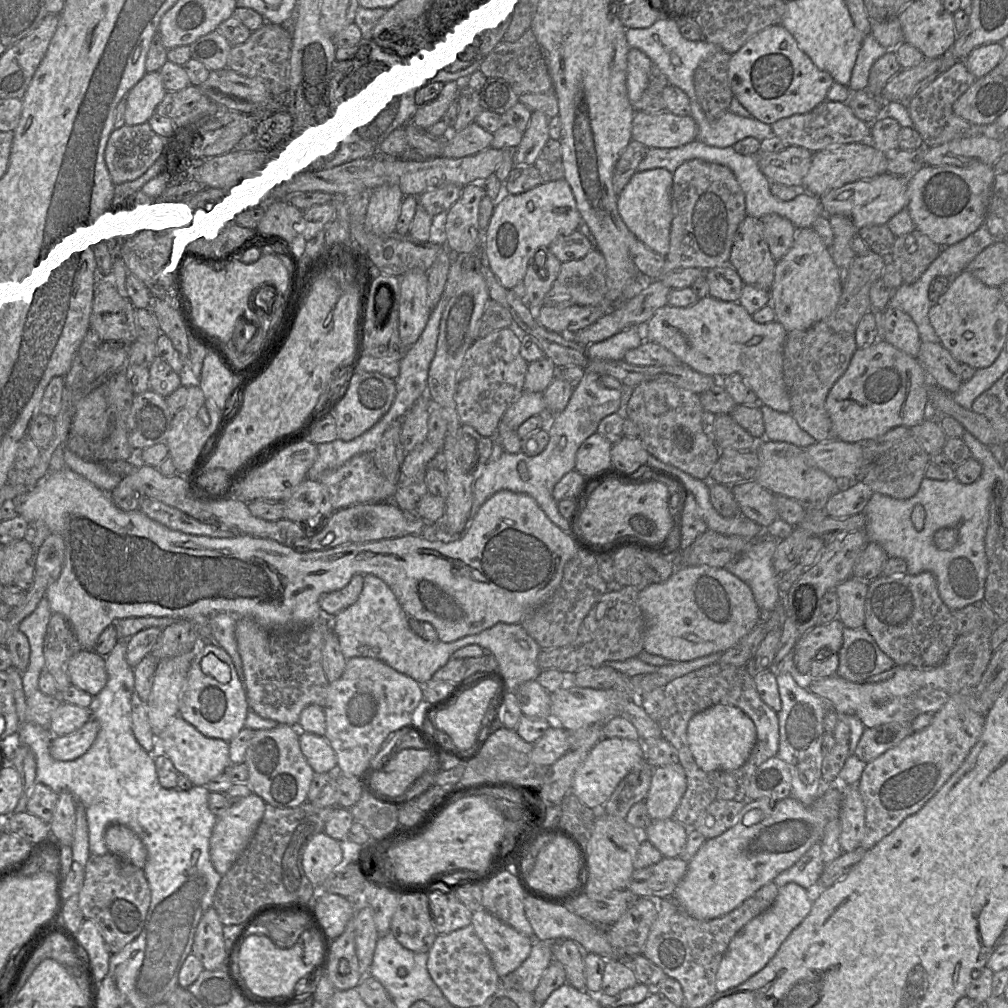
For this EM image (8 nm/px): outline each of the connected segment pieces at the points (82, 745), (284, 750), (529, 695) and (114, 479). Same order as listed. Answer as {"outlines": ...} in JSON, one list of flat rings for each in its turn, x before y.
{"outlines":[[[90,719,71,734,53,737,49,749,51,757,59,761,71,761,81,757,94,743,99,729,99,722]],[[278,724,273,729,256,730,251,739,244,761,249,773,247,784,266,804,292,808,307,801,314,771,301,752,299,731,297,726]],[[536,680,522,683,514,693,524,716,529,718,550,717,550,693,543,689]],[[65,444,62,454,64,455,66,467,106,492,110,493,123,478,123,476,109,471,103,463,87,461,77,456]]]}

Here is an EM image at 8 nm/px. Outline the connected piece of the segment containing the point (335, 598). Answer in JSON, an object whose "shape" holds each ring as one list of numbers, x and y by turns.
{"shape":[[355,574,350,583,337,591,323,594,320,598,320,608,327,618,333,618,336,614,353,605,359,598,364,585,364,575]]}

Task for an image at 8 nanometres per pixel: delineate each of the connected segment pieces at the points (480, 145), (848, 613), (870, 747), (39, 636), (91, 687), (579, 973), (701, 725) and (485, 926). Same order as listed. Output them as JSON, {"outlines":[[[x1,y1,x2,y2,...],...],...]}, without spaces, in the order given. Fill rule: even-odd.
{"outlines":[[[476,122,468,124,459,131,452,131,444,135,444,150,442,157,461,158,476,154,491,147,493,133,488,132]],[[851,576,834,588,839,605,837,618,845,627,851,629,864,627,869,582]],[[909,721,865,727,853,754,861,761,869,763,913,733]],[[43,597,36,609,19,625,19,630,27,636,30,644,30,661,27,669,22,673,26,697,38,690,39,676,45,669,43,646,52,615,48,600]],[[79,650,68,663,71,685,96,696,107,683,105,657,93,650]],[[560,939,551,942,553,961,560,962,566,975,566,983,578,990,585,990,583,949,573,940]],[[716,704,690,719,687,740,697,765,703,771,735,770,745,763,756,743,756,727,738,707]],[[484,908,473,912,471,925,487,948,500,978,517,969,527,959,535,941]]]}

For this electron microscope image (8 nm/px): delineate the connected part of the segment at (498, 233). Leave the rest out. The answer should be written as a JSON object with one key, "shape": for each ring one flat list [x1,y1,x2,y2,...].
{"shape":[[564,178,542,182,520,194,506,195,495,205,486,229,485,256,491,271,502,286,512,289,523,281,529,260,538,249,548,248,560,235,571,234,582,221,573,192]]}

